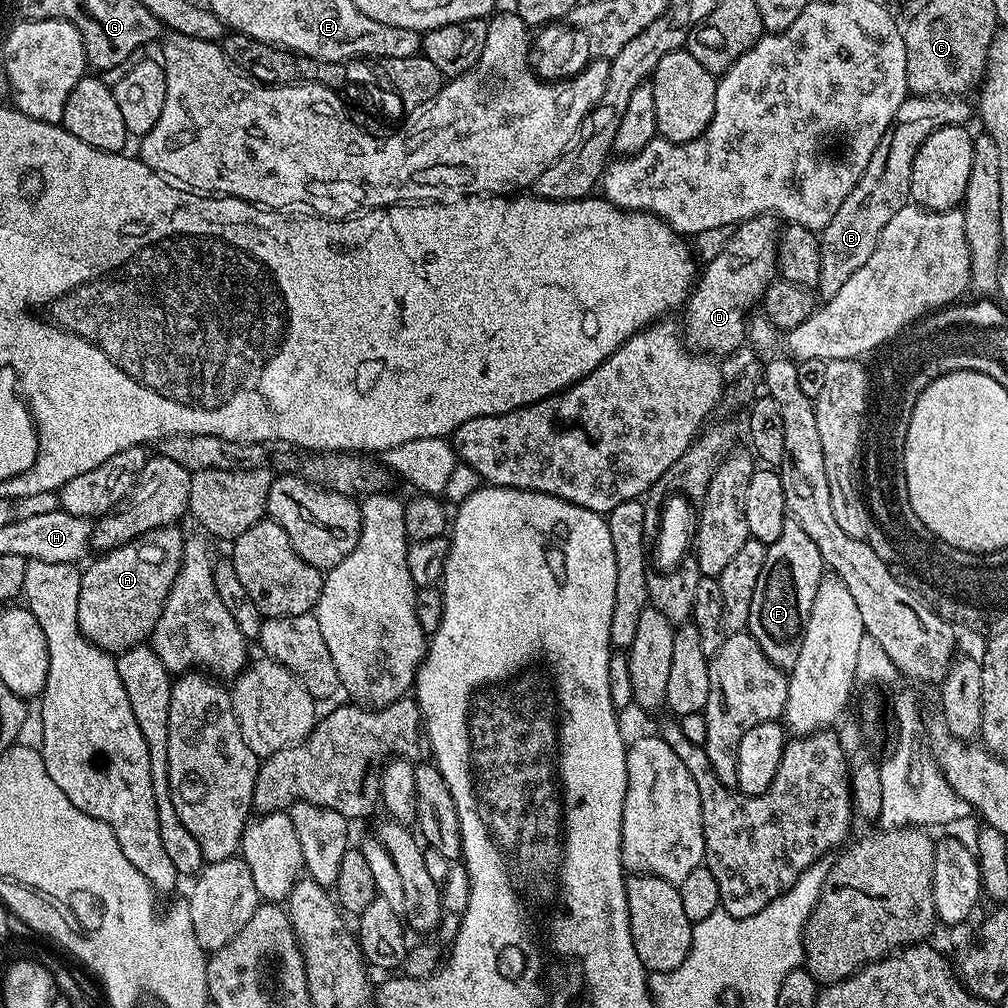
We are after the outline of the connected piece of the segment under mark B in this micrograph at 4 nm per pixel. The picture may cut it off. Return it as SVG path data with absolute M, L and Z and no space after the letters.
M909 94L902 106L898 106L898 114L894 114L886 134L882 134L882 142L878 142L870 158L870 166L866 166L862 178L858 178L854 190L846 194L842 206L838 206L838 214L834 214L824 231L819 233L822 270L818 292L824 300L834 298L834 294L838 294L838 290L842 290L842 285L850 279L850 274L866 266L870 254L874 254L882 238L882 230L886 230L886 222L890 222L890 218L894 218L894 214L898 214L898 210L909 203L914 158L918 158L922 142L926 142L934 130L951 124L964 126L969 123L967 120L971 116L973 119L973 105L971 108L966 101L964 96Z

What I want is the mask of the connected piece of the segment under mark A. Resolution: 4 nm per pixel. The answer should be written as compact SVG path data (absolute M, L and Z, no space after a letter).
M169 526L150 530L147 536L97 555L97 560L81 571L78 626L94 646L104 652L119 654L151 637L182 566L185 533L178 529Z

